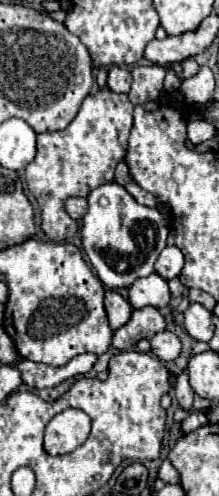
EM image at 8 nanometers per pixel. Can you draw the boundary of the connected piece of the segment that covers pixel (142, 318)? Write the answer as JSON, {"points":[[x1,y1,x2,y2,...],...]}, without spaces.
{"points":[[146,307,146,309,134,311,130,321,124,327,120,327,118,331,114,331,112,347,120,349,120,351,134,349,140,339,152,339,154,333,164,331,164,329,166,329,166,321,156,307]]}

